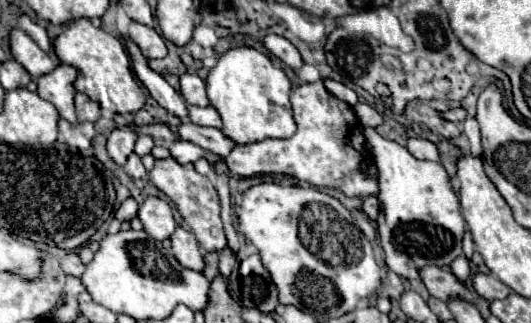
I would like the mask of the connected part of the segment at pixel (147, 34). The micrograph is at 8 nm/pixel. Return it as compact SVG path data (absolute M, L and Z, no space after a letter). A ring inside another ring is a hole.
M132 21L128 33L130 33L130 37L136 41L136 45L142 49L144 57L148 57L148 59L166 57L166 53L168 53L166 41L164 41L164 37L162 37L156 29Z

